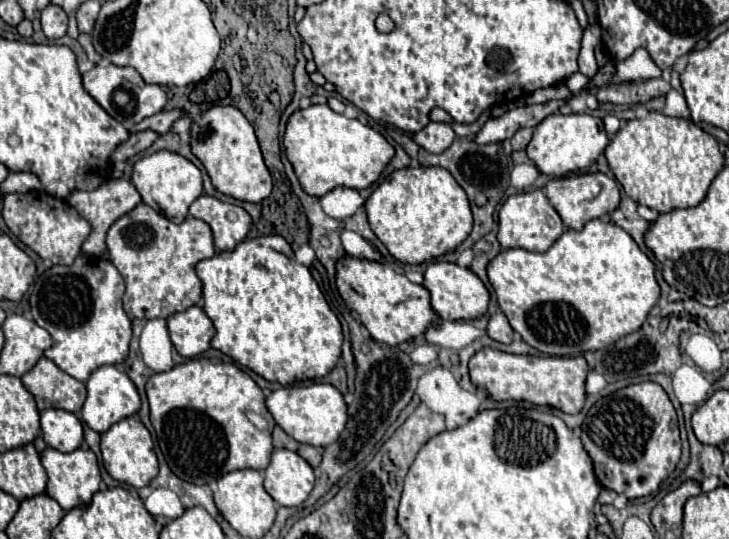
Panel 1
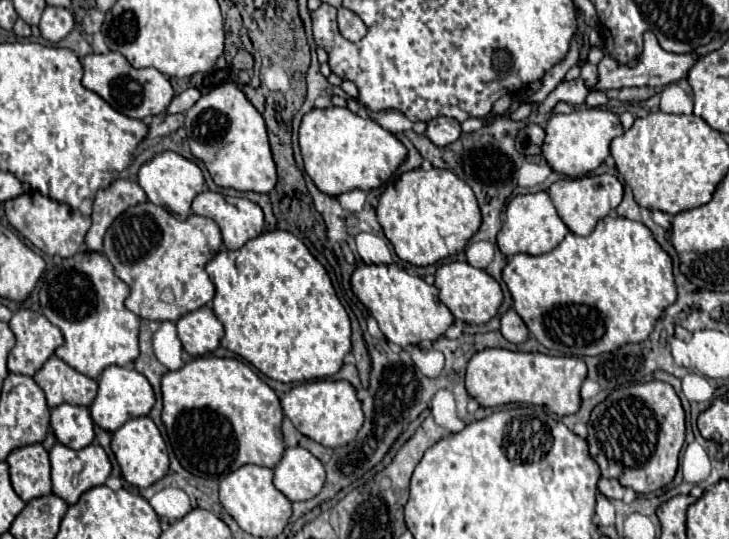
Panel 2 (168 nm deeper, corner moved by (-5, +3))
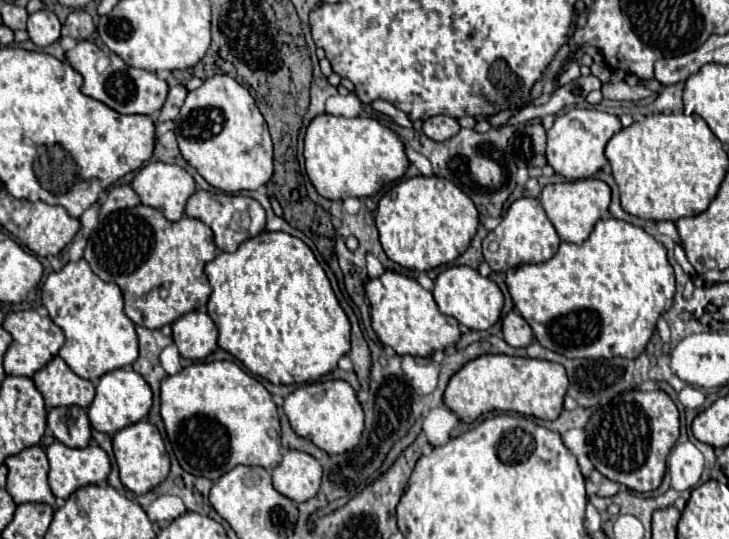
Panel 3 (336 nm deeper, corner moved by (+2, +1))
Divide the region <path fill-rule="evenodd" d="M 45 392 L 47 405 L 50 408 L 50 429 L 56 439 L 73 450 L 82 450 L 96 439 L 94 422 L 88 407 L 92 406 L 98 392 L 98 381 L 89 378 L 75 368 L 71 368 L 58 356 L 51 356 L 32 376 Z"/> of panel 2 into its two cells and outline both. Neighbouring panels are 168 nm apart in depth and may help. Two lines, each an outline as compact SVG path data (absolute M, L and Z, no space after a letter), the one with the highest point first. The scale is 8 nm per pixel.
M55 355L32 377L45 392L50 409L60 404L90 407L97 397L98 381L77 372Z
M60 404L50 409L50 429L58 442L73 450L82 450L96 439L94 422L86 406Z

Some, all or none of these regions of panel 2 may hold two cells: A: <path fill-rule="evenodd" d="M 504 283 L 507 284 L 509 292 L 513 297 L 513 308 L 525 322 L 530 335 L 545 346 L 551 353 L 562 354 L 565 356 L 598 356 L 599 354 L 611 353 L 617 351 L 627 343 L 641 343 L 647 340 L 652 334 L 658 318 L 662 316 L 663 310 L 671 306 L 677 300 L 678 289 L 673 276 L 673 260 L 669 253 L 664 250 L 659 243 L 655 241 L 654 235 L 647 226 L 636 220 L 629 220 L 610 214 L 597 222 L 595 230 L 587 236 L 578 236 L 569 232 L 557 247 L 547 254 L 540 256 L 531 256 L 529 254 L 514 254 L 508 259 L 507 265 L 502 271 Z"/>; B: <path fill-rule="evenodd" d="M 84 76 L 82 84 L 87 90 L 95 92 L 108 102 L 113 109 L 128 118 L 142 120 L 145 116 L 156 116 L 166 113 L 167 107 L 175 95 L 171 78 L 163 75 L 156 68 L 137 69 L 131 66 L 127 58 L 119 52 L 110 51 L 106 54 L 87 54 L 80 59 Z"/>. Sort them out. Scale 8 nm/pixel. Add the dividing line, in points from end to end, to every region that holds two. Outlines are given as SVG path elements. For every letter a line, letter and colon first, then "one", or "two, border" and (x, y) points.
A: one
B: one

